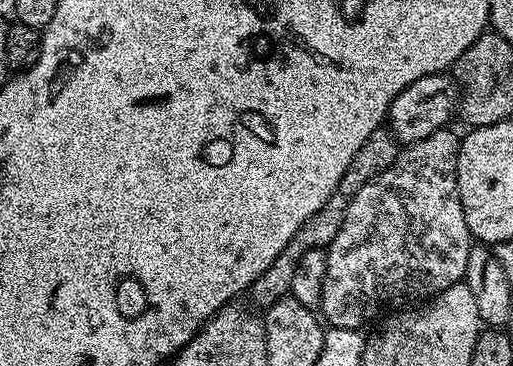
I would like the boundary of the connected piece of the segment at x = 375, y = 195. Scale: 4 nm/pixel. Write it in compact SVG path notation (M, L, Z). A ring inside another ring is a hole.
M446 127L435 131L435 135L427 135L427 139L419 139L413 145L405 145L402 153L382 171L378 177L373 177L357 194L353 197L353 202L347 205L345 209L345 222L335 235L335 239L327 247L325 262L327 271L323 279L323 295L321 296L320 316L334 329L360 329L364 330L365 325L372 326L378 319L386 315L400 311L406 307L416 306L418 303L424 303L434 297L437 297L447 287L458 284L464 278L467 271L467 255L471 248L471 234L467 227L467 219L463 215L463 207L459 199L459 187L457 186L457 156L461 146L458 134L452 133L452 128ZM369 205L381 205L381 225L373 222L373 217L369 214Z

